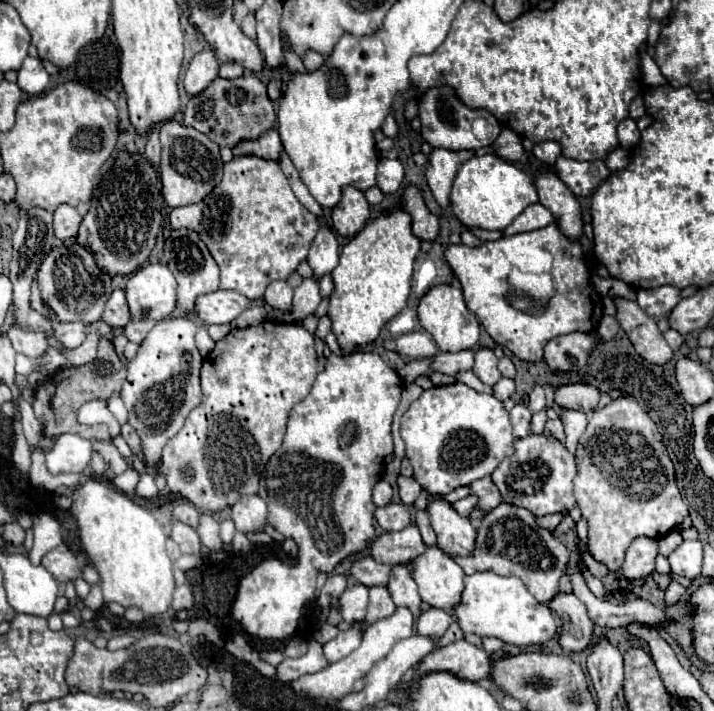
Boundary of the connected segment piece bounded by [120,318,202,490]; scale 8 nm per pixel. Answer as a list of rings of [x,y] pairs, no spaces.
[[[166,318],[158,322],[150,334],[142,340],[136,358],[128,362],[128,376],[122,386],[122,400],[128,410],[128,424],[138,432],[144,454],[144,472],[156,478],[160,490],[166,488],[166,480],[160,474],[162,448],[174,438],[188,414],[202,404],[200,392],[200,368],[202,356],[194,344],[196,324],[188,318]]]

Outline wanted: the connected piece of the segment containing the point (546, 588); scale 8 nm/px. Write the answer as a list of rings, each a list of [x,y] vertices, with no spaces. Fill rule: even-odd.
[[[500,504],[480,520],[476,532],[478,536],[472,554],[450,556],[468,576],[486,570],[498,576],[518,576],[530,594],[538,598],[538,602],[546,604],[552,600],[552,596],[558,592],[558,580],[568,564],[568,550],[552,532],[538,526],[536,518],[526,508]]]

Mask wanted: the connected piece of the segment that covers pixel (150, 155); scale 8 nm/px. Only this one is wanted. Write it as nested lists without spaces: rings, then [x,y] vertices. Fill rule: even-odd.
[[[152,130],[148,134],[148,144],[146,144],[146,158],[152,162],[154,170],[158,172],[158,166],[160,166],[160,152],[162,152],[162,146],[160,146],[160,140],[158,140],[158,130]]]

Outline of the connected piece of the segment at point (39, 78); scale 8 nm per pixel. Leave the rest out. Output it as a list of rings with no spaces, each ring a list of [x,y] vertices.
[[[28,56],[18,70],[18,86],[28,94],[42,94],[50,84],[50,76],[40,58]]]

